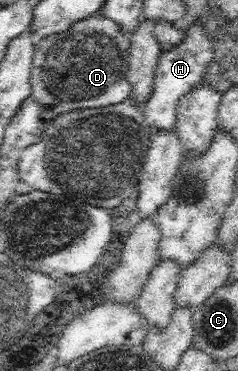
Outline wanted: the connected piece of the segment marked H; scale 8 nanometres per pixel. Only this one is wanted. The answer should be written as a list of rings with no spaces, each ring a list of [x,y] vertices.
[[[197,22],[185,32],[183,41],[179,45],[167,52],[162,52],[159,57],[157,68],[155,69],[154,85],[151,97],[147,100],[143,108],[145,119],[151,128],[155,130],[167,130],[169,132],[176,129],[176,109],[179,99],[195,89],[195,85],[202,83],[203,74],[210,69],[212,61],[215,59],[211,40],[205,33],[205,28]]]

